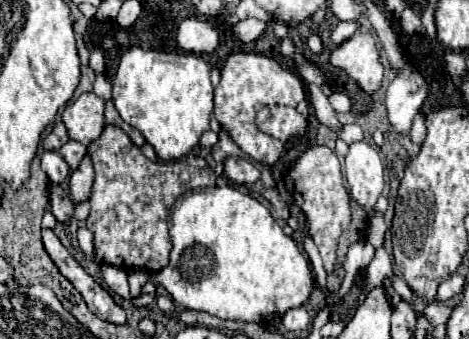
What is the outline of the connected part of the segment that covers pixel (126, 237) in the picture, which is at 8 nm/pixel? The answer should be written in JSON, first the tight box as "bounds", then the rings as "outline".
{"bounds":[87,124,215,274],"outline":[[[111,124],[89,144],[87,154],[95,168],[87,228],[95,234],[97,258],[125,270],[141,268],[151,270],[151,274],[159,272],[169,264],[171,240],[167,234],[167,220],[171,206],[189,190],[215,186],[215,172],[201,156],[193,154],[181,160],[155,164],[143,156],[121,128]]]}

